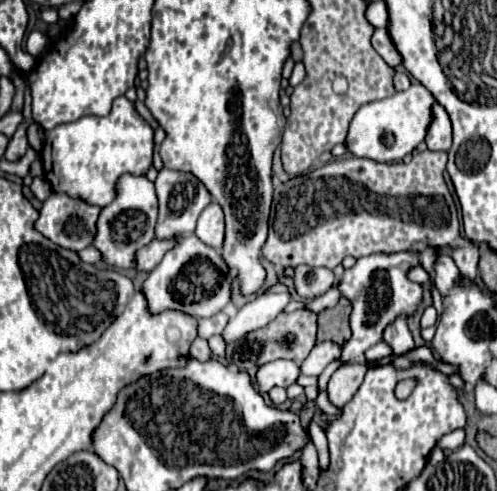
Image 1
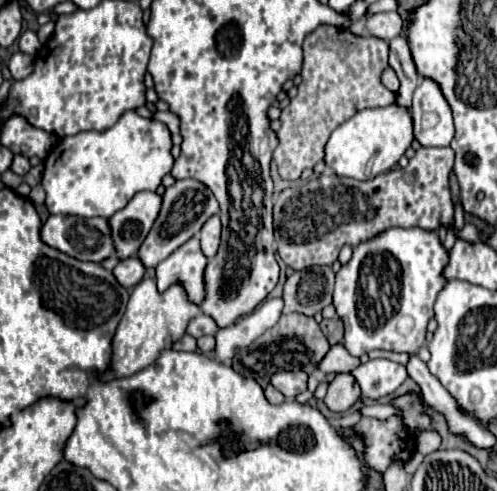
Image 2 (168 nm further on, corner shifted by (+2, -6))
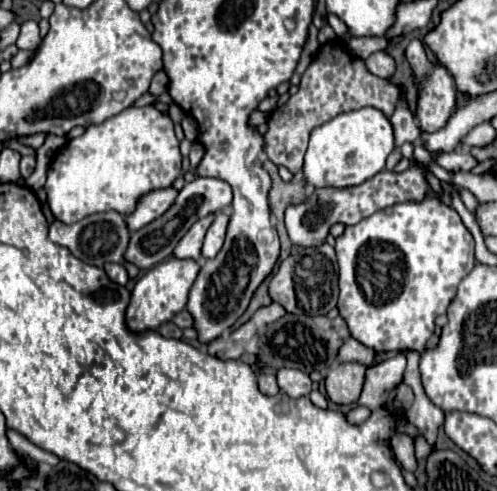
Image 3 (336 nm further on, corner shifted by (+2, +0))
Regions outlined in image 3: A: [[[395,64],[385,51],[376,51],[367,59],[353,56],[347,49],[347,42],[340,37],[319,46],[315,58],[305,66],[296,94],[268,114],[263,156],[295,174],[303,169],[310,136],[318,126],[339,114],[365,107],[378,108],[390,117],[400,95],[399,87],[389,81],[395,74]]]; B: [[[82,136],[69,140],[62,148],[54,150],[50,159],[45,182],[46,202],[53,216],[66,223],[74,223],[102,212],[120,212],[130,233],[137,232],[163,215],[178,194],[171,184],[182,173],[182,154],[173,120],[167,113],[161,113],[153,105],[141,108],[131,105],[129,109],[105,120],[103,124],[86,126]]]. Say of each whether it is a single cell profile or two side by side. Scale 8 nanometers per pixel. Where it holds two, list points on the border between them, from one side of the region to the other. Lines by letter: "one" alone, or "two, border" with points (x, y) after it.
A: two, border (365, 59), (364, 63), (371, 72), (388, 80)
B: two, border (170, 187), (160, 187), (143, 193), (136, 200), (134, 208), (124, 215)

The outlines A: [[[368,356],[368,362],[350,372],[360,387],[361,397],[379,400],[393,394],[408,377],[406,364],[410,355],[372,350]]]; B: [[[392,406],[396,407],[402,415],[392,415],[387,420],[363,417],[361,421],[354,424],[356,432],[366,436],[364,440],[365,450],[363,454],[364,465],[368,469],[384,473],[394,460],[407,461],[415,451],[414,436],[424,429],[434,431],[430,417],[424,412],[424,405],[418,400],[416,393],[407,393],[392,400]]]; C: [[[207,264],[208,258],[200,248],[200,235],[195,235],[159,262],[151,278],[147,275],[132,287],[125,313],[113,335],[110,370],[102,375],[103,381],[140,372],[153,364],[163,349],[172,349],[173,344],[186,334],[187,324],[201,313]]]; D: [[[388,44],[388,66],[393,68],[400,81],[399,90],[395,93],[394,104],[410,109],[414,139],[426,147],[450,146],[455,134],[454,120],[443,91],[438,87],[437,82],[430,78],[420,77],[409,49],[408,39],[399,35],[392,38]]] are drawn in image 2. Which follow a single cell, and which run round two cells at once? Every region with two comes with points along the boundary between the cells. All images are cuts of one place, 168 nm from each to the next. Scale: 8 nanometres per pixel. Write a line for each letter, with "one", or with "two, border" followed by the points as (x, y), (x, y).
A: two, border (370, 359), (386, 358), (400, 362), (405, 366)
B: one
C: two, border (154, 275), (156, 287), (159, 291), (178, 282), (184, 288), (188, 297), (199, 305)
D: two, border (420, 77), (411, 97), (410, 108)

